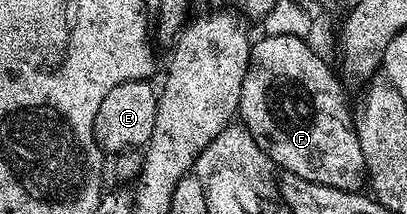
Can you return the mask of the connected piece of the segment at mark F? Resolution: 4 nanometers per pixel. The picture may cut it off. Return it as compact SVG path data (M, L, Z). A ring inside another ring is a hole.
M264 35L253 42L246 77L242 81L239 122L262 141L265 152L277 168L318 185L360 191L366 183L366 168L362 145L356 136L353 108L352 111L348 108L348 95L340 84L341 76L332 72L331 65L308 42L299 35Z

